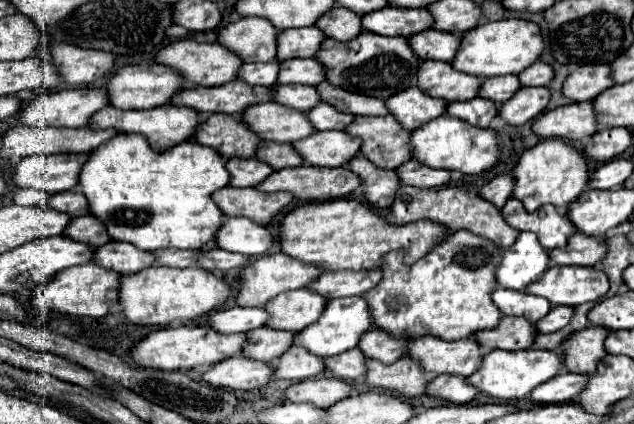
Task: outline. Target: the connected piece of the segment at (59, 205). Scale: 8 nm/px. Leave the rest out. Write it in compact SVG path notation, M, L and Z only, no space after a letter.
M70 190L70 192L60 192L60 194L54 194L54 196L48 196L42 206L52 206L54 210L66 212L70 216L90 214L88 200L80 190Z

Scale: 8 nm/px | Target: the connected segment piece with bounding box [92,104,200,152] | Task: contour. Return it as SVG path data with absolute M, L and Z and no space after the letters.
M108 106L108 110L100 110L96 114L96 122L92 122L96 128L116 128L120 132L134 132L134 134L144 134L150 142L150 146L156 152L164 152L188 138L192 138L200 126L200 112L194 108L184 108L184 106L160 106L152 110L120 110L114 106Z

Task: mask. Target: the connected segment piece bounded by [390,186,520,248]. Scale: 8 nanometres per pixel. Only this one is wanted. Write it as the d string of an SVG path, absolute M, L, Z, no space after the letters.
M400 186L398 194L396 194L396 202L392 204L390 222L408 224L408 222L414 222L414 220L420 220L420 218L440 222L450 232L466 228L466 230L470 230L470 232L474 232L482 238L496 242L500 248L512 246L516 242L518 234L520 234L518 230L508 226L508 222L502 218L500 208L496 208L492 202L484 200L480 194L472 196L468 190L456 188L456 186L446 186L446 188L438 188L438 190L424 190L424 188L416 188L416 186Z

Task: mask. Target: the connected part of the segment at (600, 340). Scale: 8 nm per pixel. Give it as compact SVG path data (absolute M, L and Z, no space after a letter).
M588 326L580 332L574 332L564 348L568 354L568 370L580 374L596 374L598 362L608 354L604 340L608 336L606 328Z

